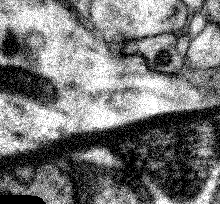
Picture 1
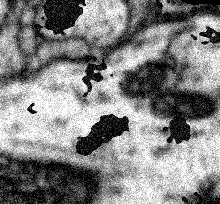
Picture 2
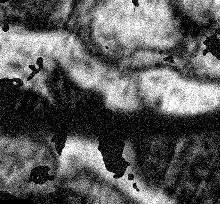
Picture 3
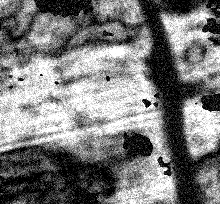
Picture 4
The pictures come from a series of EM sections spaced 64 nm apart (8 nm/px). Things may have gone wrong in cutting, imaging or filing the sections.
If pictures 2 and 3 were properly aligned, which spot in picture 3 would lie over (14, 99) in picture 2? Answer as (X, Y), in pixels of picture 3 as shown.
(203, 106)

